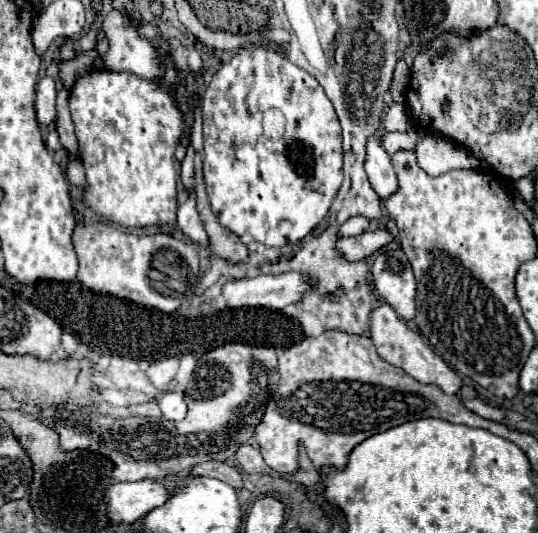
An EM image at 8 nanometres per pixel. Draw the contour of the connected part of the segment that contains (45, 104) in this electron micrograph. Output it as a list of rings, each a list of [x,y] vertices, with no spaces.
[[[43,77],[37,85],[37,99],[35,99],[35,109],[37,109],[37,119],[41,125],[49,125],[55,121],[55,81],[51,77]]]

